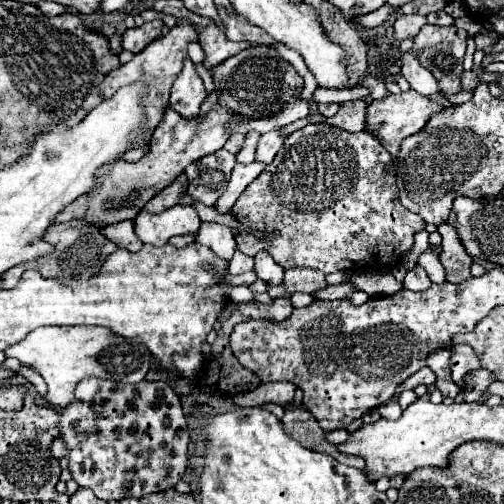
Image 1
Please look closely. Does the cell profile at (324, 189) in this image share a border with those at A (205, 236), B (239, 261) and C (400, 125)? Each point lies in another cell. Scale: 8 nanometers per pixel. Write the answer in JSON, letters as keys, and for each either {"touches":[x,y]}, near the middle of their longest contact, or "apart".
{"A":{"touches":[234,238]},"B":{"touches":[244,254]},"C":{"touches":[380,143]}}

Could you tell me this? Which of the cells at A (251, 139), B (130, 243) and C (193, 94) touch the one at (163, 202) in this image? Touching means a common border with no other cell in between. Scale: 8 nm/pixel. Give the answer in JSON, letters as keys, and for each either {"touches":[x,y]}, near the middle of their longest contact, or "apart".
{"A":"apart","B":"apart","C":"apart"}

